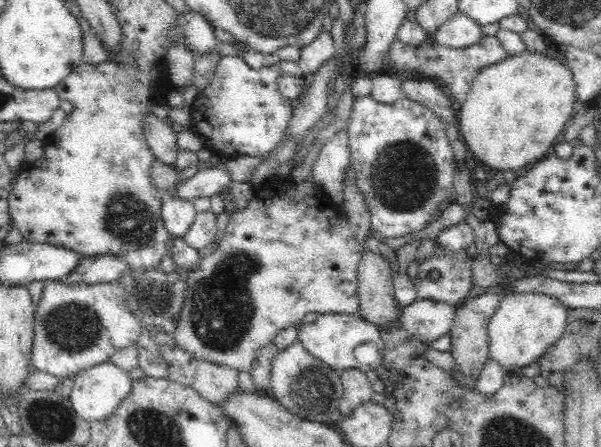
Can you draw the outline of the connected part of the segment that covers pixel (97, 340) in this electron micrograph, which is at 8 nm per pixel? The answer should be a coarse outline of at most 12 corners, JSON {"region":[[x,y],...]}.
{"region":[[46,279],[31,371],[109,362],[142,333],[118,280]]}

